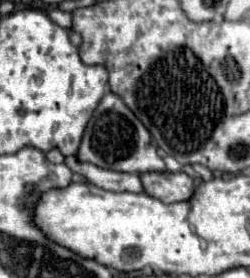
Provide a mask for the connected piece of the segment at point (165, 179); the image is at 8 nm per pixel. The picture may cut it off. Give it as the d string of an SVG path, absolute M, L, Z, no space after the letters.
M149 171L149 173L141 173L139 179L145 187L145 193L155 199L161 199L163 203L185 201L191 197L191 193L195 189L193 179L189 175L185 175L183 171L179 171L179 173Z

